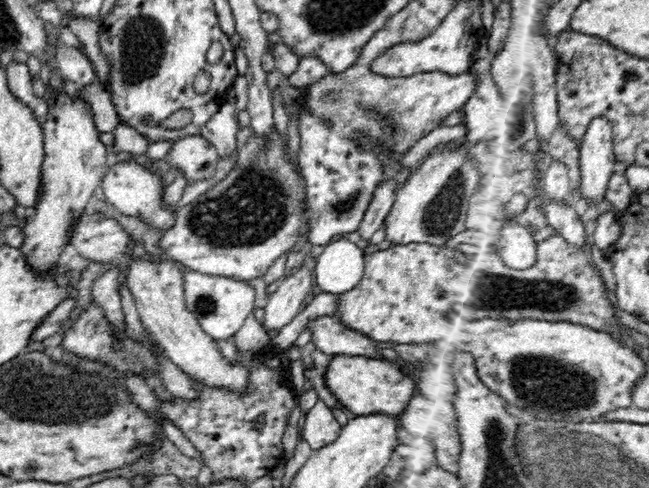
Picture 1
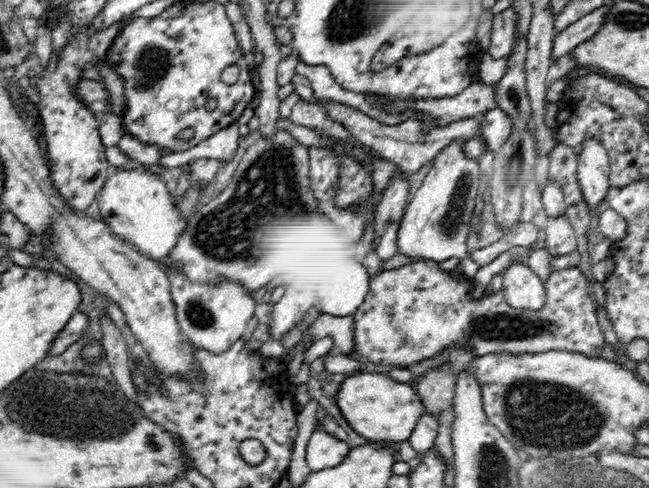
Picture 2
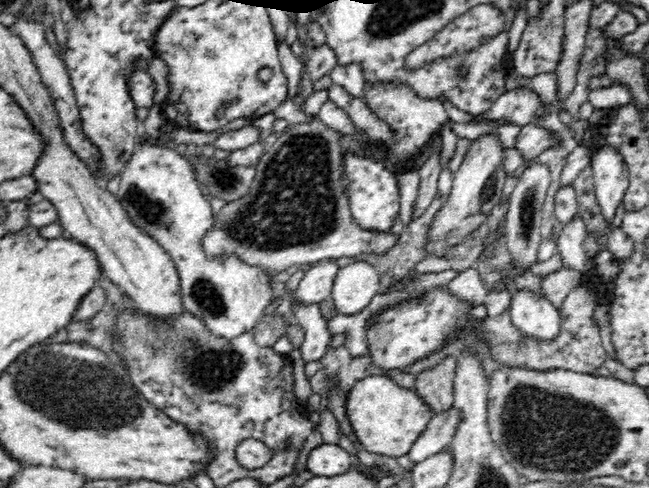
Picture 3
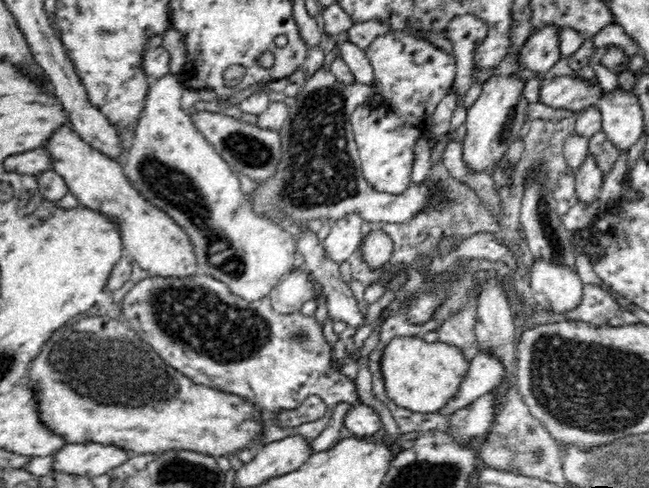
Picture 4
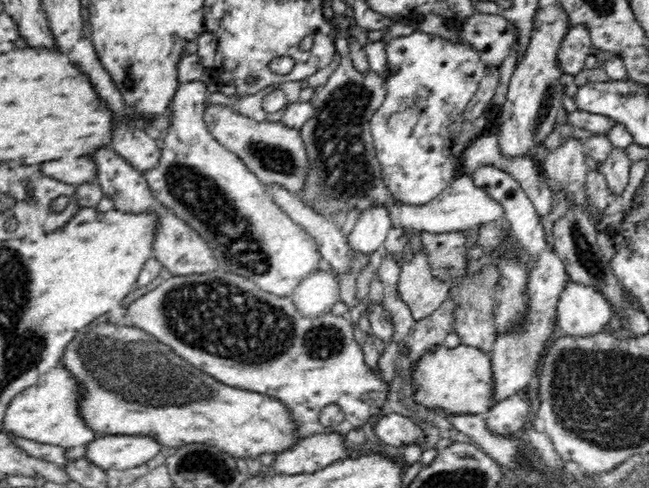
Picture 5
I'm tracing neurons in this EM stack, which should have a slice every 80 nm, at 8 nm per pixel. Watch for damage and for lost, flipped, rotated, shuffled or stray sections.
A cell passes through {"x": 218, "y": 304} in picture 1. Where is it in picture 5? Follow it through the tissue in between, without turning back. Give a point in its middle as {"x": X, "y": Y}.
{"x": 200, "y": 181}

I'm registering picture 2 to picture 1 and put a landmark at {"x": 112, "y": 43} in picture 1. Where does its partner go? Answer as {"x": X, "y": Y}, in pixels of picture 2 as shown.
{"x": 112, "y": 67}

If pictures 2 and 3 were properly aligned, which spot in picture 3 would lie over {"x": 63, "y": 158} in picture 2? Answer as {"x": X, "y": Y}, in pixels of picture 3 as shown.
{"x": 87, "y": 137}

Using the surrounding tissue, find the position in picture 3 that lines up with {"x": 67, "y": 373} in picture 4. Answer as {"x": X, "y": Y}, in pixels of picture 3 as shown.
{"x": 42, "y": 395}

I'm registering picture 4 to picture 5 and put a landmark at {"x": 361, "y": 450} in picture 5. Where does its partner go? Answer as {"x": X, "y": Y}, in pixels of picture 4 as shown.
{"x": 344, "y": 444}

